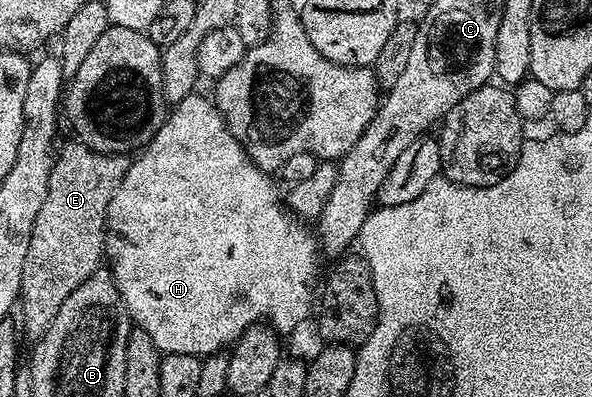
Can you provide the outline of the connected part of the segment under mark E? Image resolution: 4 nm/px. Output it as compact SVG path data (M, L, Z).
M70 142L58 149L57 155L51 166L49 174L49 182L47 183L47 193L45 194L45 202L41 202L41 210L37 210L37 218L33 222L33 234L29 238L29 254L25 254L25 266L23 267L23 291L21 293L21 308L23 304L23 324L21 320L21 328L25 333L27 331L28 341L34 342L40 340L45 334L45 330L49 330L49 326L53 322L53 318L57 318L57 310L61 310L65 298L69 298L69 294L73 294L73 290L77 290L77 286L81 286L81 282L85 282L90 276L100 271L101 265L105 260L105 245L107 242L107 211L109 210L109 202L113 198L113 194L117 190L117 186L125 178L127 173L127 165L129 163L126 155L110 156L109 154L101 154L97 150L93 150L89 146L78 142Z

